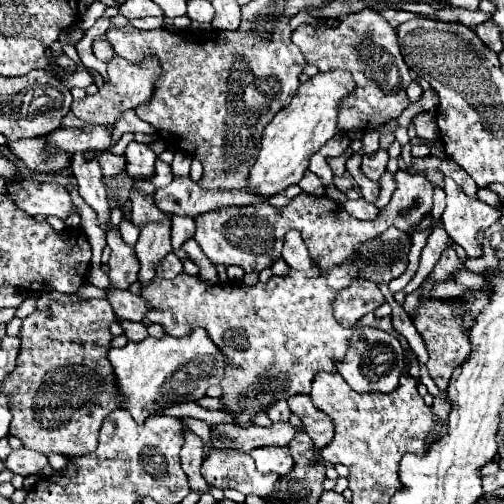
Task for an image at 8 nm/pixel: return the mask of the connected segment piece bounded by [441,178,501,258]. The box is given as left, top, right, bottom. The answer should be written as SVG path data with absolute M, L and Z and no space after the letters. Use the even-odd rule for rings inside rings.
M445 178L445 194L447 194L447 208L441 220L447 234L467 252L467 256L479 258L483 250L477 242L477 232L487 230L501 218L501 214L481 200L471 200L449 178Z

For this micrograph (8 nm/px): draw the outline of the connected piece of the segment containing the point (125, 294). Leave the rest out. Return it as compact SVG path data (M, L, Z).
M111 288L107 294L107 300L113 306L117 316L131 320L131 322L141 322L145 318L145 314L151 310L151 306L141 296L131 294L129 290Z

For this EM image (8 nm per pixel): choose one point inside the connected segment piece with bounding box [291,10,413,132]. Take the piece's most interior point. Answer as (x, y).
(364, 44)

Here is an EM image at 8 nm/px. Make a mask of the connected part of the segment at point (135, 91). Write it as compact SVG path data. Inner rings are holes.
M117 56L107 64L107 72L109 72L109 82L103 84L95 96L87 96L85 100L73 102L71 112L89 124L113 124L125 110L145 104L153 96L153 86L161 74L161 66L155 58L149 58L145 68L145 66L133 66Z

